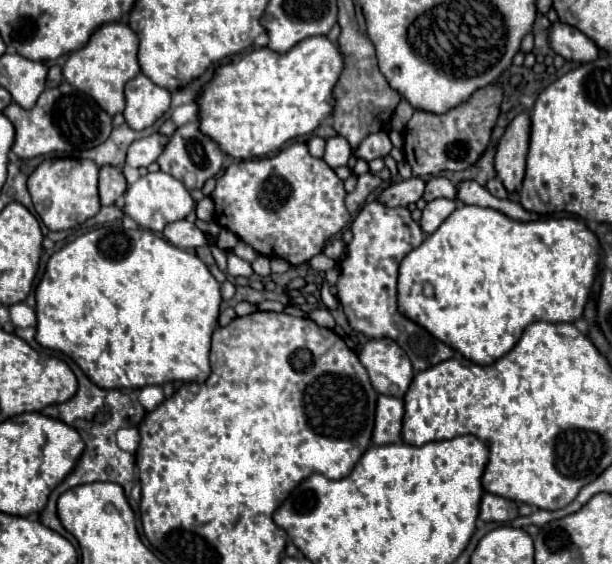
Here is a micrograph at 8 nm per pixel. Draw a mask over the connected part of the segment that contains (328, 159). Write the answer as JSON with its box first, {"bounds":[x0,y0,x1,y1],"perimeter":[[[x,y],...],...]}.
{"bounds":[323,137,351,169],"perimeter":[[[331,137],[327,139],[327,147],[325,147],[325,155],[323,155],[323,161],[331,167],[331,169],[337,169],[341,165],[347,165],[351,157],[351,145],[345,137]]]}

